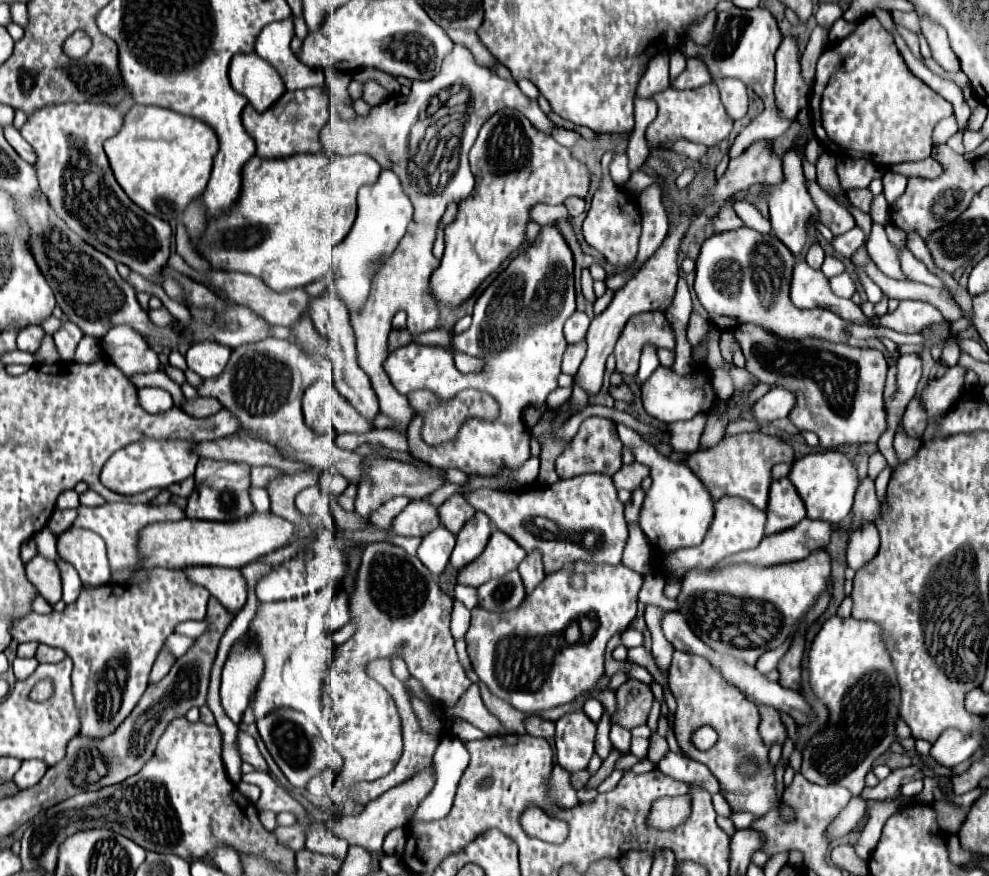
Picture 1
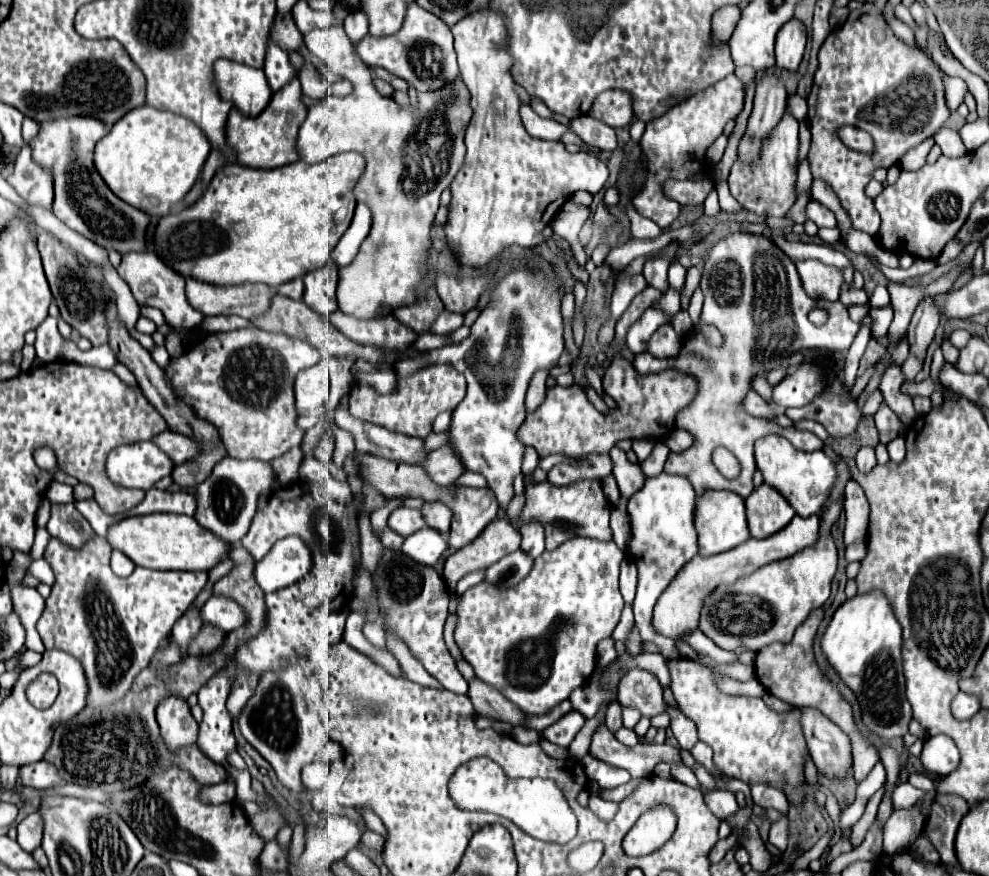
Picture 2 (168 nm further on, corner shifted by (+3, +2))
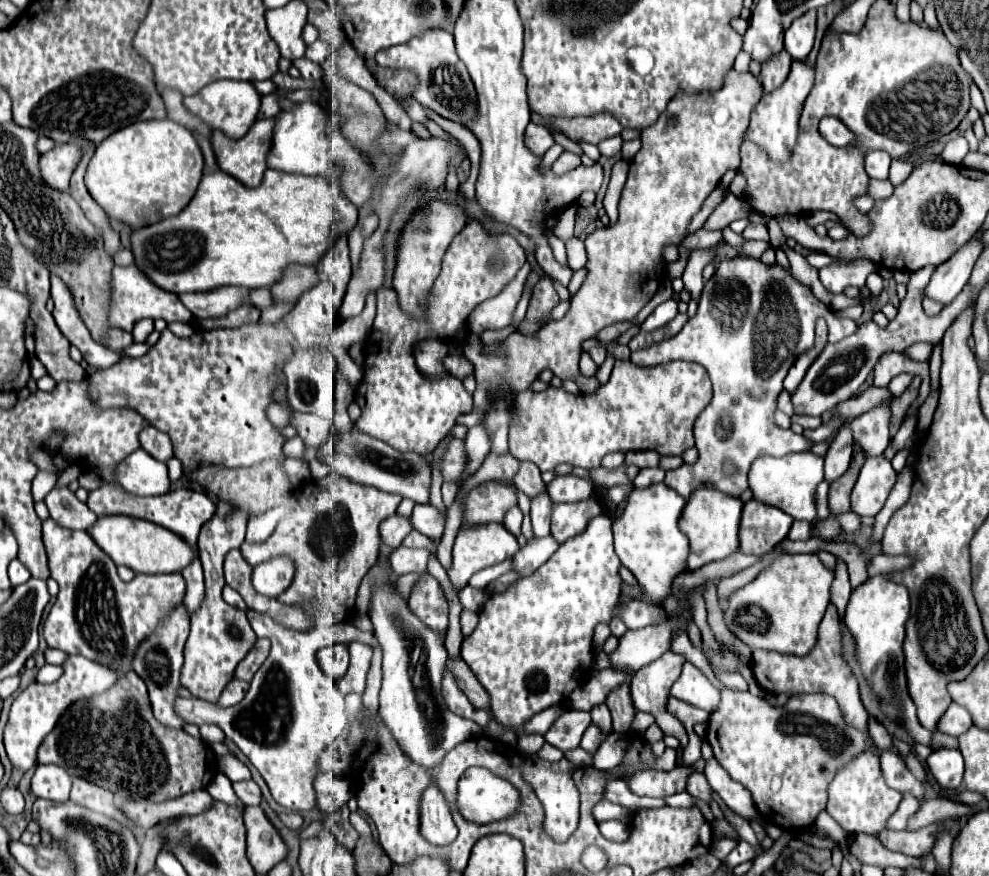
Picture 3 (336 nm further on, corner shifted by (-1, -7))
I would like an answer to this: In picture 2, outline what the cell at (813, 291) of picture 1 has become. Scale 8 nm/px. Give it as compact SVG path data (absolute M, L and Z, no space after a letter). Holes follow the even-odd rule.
M799 260L795 262L795 266L807 296L839 300L839 294L841 294L839 288L843 284L843 276L839 268L825 266L819 260Z

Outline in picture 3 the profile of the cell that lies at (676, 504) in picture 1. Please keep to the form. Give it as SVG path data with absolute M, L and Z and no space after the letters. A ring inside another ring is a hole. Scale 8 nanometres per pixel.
M657 483L645 489L633 489L625 509L613 521L615 553L619 555L621 565L625 565L635 575L639 585L649 593L655 605L661 605L663 599L671 595L675 575L687 569L689 543L677 525L685 503L687 501L677 491L665 483Z

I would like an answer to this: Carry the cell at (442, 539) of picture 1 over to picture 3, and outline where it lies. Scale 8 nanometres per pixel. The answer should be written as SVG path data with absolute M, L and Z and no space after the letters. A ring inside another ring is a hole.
M397 547L389 555L389 565L395 569L395 575L405 575L413 571L427 571L427 559L429 551L427 549L407 549L407 547Z

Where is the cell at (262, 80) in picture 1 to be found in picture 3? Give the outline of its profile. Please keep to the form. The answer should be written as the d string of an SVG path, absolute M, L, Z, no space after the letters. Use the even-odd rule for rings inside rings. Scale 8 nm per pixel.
M223 79L223 81L215 81L207 87L203 87L199 93L185 97L183 99L185 109L199 117L209 129L219 129L223 131L227 137L235 139L235 137L243 137L249 127L257 121L257 113L259 113L259 105L261 105L261 95L255 91L255 87L249 81L231 81L231 79Z

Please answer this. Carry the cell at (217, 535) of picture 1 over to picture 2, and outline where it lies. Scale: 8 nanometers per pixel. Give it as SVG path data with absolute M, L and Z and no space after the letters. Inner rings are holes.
M149 514L125 518L119 524L111 526L107 540L113 548L129 556L137 566L157 568L157 570L193 570L209 572L231 552L231 546L199 526L195 518L179 514Z

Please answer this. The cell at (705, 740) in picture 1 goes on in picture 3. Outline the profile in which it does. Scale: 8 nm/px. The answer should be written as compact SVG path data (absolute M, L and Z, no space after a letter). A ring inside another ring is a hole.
M733 689L721 691L721 703L709 717L707 741L731 779L751 791L759 817L783 831L809 829L827 805L827 787L835 777L835 771L855 755L867 751L867 743L873 743L869 733L863 735L863 731L855 731L855 727L847 727L847 723L841 725L839 705L829 695L795 695L783 707L773 707L763 697Z

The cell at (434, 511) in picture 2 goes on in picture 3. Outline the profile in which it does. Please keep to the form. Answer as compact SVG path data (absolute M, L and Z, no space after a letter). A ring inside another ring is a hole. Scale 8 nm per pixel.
M415 505L411 513L411 525L413 529L421 531L433 541L439 541L445 531L445 519L439 515L439 511L433 505Z

